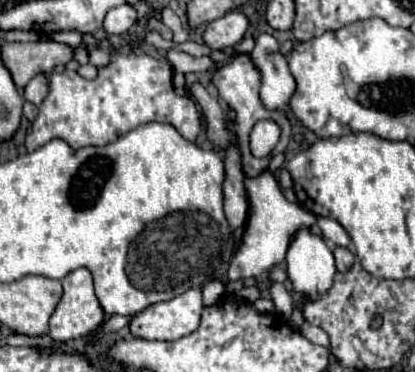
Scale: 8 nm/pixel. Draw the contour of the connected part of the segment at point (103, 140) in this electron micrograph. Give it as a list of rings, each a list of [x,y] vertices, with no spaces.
[[[117,52],[111,56],[109,66],[99,68],[99,76],[95,80],[85,80],[71,70],[51,74],[51,92],[39,106],[31,134],[25,140],[27,152],[35,152],[55,138],[65,140],[73,150],[105,146],[147,122],[171,124],[185,140],[195,142],[201,132],[201,114],[191,98],[183,98],[173,92],[171,72],[173,68],[167,60],[157,60],[147,54],[139,56]]]

